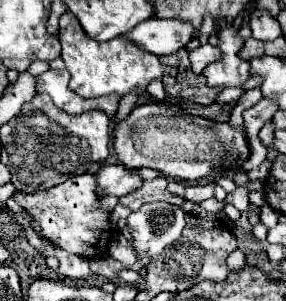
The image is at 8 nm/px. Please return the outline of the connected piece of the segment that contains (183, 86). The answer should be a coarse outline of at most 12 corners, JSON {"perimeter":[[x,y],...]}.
{"perimeter":[[188,51],[162,55],[178,69],[164,77],[168,95],[198,105],[216,101],[222,87],[208,87],[204,75],[190,69]]}

